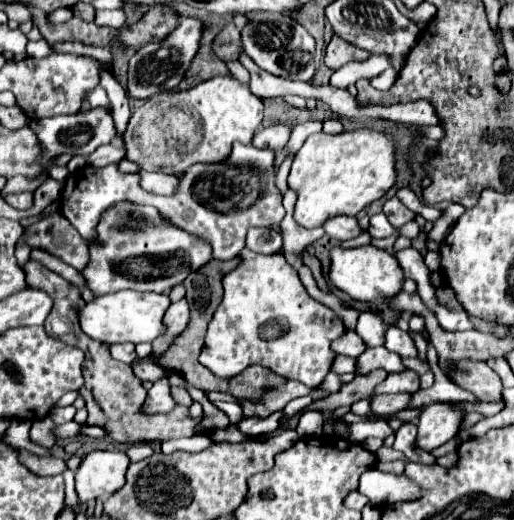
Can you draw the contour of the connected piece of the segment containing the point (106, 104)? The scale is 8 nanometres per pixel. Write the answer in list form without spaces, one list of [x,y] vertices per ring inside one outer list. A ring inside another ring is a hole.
[[[100,85],[88,95],[88,103],[90,103],[90,107],[104,107],[104,109],[112,110],[112,105],[110,105],[110,101]]]

